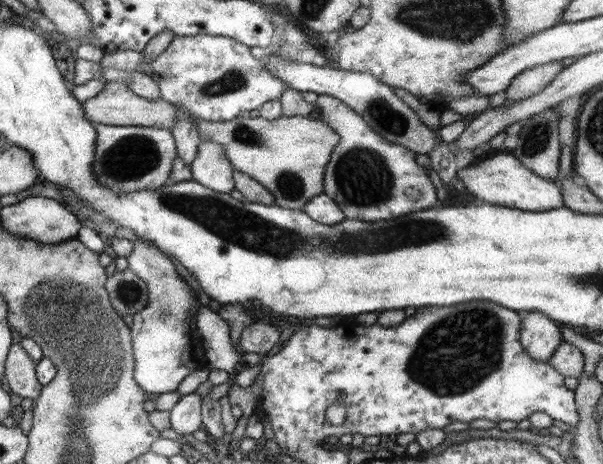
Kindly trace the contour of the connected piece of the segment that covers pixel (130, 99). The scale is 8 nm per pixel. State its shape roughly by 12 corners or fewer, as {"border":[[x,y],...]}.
{"border":[[125,81],[81,105],[93,124],[169,130],[175,107],[148,102]]}

